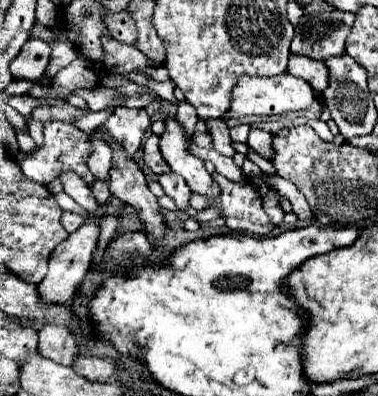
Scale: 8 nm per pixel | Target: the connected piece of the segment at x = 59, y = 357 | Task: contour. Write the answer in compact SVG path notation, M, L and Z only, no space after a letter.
M45 325L39 329L39 353L59 365L73 367L79 355L77 343L71 333L61 325Z

